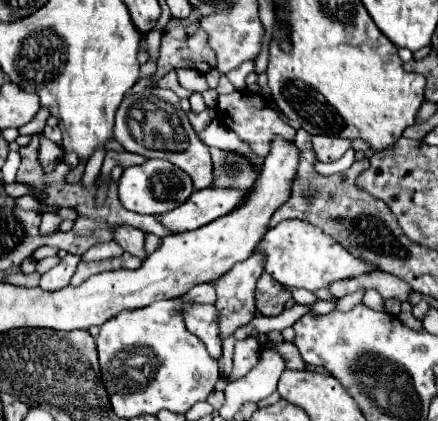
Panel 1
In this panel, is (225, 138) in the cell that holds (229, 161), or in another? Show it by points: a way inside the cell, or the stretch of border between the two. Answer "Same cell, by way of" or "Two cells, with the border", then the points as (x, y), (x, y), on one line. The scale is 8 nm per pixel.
Two cells, with the border (209, 147), (237, 152), (239, 155), (245, 156), (245, 159), (248, 159), (249, 163), (253, 164), (253, 167), (261, 169)

